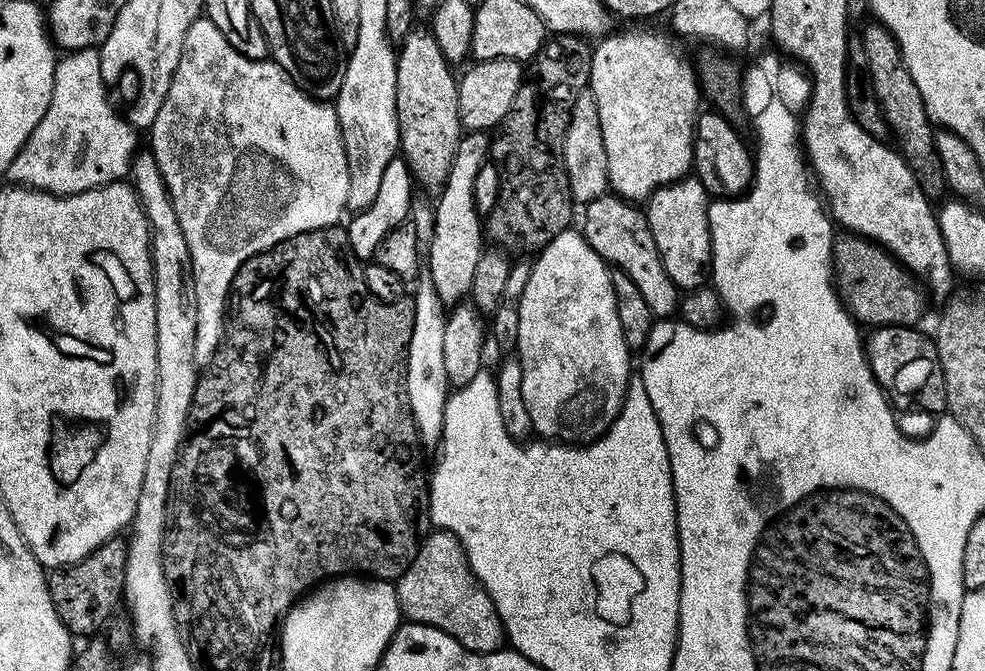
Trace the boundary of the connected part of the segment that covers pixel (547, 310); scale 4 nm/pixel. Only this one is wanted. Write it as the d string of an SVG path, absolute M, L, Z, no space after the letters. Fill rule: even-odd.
M575 230L555 236L540 249L531 265L529 282L518 305L518 332L514 339L514 352L522 366L522 397L529 411L531 431L548 442L569 446L591 444L616 421L630 379L630 350L618 323L612 273L605 260Z

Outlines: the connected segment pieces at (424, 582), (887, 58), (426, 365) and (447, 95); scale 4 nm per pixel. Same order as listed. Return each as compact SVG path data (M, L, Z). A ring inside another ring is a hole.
M433 531L433 536L415 549L412 565L405 567L396 584L401 613L411 623L425 624L450 634L471 652L495 652L505 643L504 624L490 594L468 567L459 540L450 532Z
M871 22L862 29L866 58L868 59L868 77L872 80L874 98L879 102L891 139L901 156L916 176L920 189L929 198L940 196L946 192L940 159L936 153L936 135L933 121L928 118L928 111L922 102L922 94L918 94L918 86L914 86L914 78L910 78L910 70L906 70L904 60L900 56L900 47L883 24Z
M421 273L416 282L416 290L412 294L415 306L414 330L411 331L408 343L405 385L408 405L420 434L420 441L425 447L434 448L439 445L444 430L445 402L450 395L448 375L443 361L443 335L447 317L445 307L438 298L433 280L428 273Z
M413 30L398 48L396 57L396 109L398 110L398 126L400 127L400 152L408 168L413 174L415 183L424 188L439 190L443 188L450 174L450 162L454 162L454 150L458 150L458 142L462 135L462 125L458 114L458 76L453 65L438 50L438 42L431 31Z

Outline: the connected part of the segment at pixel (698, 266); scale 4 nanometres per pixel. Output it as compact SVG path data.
M685 178L683 180L675 180L673 184L667 184L662 186L658 191L653 192L651 196L648 197L646 201L646 215L648 218L648 225L650 226L650 234L654 234L654 242L658 246L658 254L663 256L664 265L666 270L670 274L670 278L674 281L677 286L684 290L691 290L697 287L698 280L696 276L700 276L709 271L710 265L712 263L712 228L708 225L708 205L710 203L710 197L706 189L702 186L702 182L695 178Z

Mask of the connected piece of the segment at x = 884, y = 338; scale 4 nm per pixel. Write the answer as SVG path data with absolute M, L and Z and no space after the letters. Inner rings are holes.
M886 324L869 331L866 336L868 365L879 382L884 395L897 409L917 404L928 412L940 414L948 407L948 395L942 372L928 372L932 366L932 355L936 352L935 343L924 342L925 333L916 326ZM912 364L912 372L906 370Z

